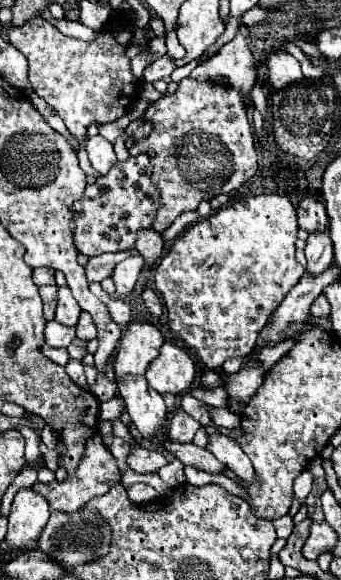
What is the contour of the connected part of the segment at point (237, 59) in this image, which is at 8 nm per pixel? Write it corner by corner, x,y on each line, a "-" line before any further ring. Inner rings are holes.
241,25
237,37
231,43
227,43
209,61
199,63
189,75
197,81
207,81
223,73
231,81
231,87
241,89
245,95
249,95
257,77
257,69
255,69
255,59
247,47
245,33
247,33
247,27

